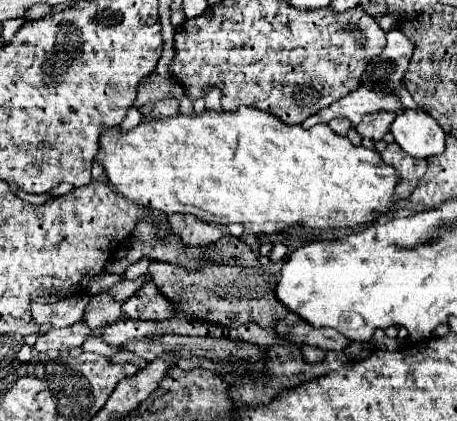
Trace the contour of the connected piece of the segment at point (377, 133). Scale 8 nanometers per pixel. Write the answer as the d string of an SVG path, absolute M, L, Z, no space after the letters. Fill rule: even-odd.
M383 110L383 112L367 114L367 116L363 116L361 124L357 126L357 132L359 132L363 138L369 138L369 140L377 142L377 140L381 140L381 138L389 132L395 116L397 116L395 112L385 112L385 110Z

